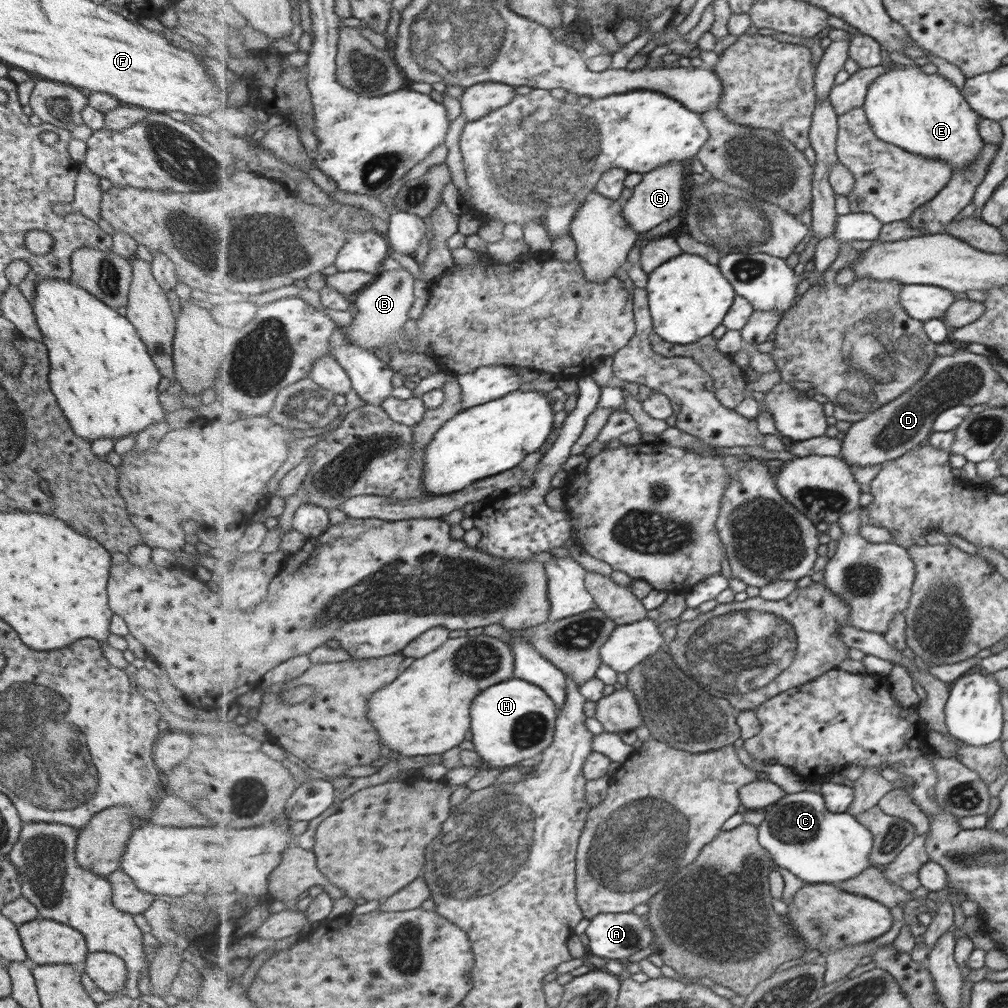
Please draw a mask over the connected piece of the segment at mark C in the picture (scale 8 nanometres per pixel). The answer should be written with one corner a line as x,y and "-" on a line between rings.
800,791
790,793
765,809
766,815
759,827
759,841
767,850
777,866
787,869
804,883
837,884
859,877
871,868
870,855
875,843
874,834
859,819
848,812
830,811
826,798
821,792

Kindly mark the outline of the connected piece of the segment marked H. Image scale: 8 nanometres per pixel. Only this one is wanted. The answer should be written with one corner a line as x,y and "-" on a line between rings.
509,679
484,690
474,700
471,707
472,725
470,728
471,741
474,744
474,750
483,760
483,767
513,766
521,760
541,755
546,748
553,744
558,711
558,704
554,701
554,698
551,698
550,694
547,694
546,690
543,690
543,687
523,679

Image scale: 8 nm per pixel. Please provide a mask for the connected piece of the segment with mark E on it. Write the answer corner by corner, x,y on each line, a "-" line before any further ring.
898,64
888,66
888,69
869,85
863,107
868,121
874,127
875,134
882,138
883,142
901,147
911,154
923,155
923,158
947,162
953,172
969,168
971,162
979,158
983,140
977,128
981,116
978,116
973,107
963,98
959,88
937,73
925,74
917,66

